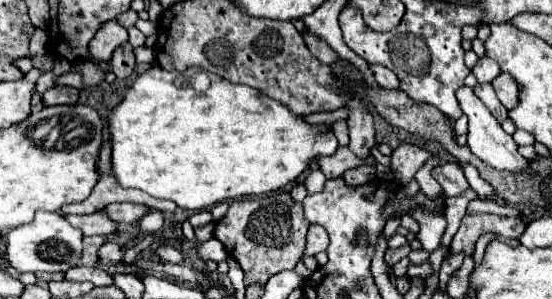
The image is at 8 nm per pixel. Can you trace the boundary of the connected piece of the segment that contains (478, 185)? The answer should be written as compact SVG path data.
M464 165L464 175L466 175L470 187L476 191L476 195L478 195L480 199L494 199L496 191L492 189L492 185L490 185L488 181L484 181L484 179L478 175L476 167L472 167L472 165Z

